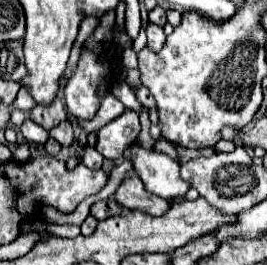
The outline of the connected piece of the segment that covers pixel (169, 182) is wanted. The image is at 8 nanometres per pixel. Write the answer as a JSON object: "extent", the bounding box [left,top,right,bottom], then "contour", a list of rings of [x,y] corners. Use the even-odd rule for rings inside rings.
{"extent":[126,141,190,199],"contour":[[[134,141],[126,149],[126,159],[132,161],[132,167],[136,175],[142,177],[144,187],[162,199],[184,197],[190,189],[188,181],[180,177],[178,161],[174,161],[166,153],[144,149],[138,141]]]}

